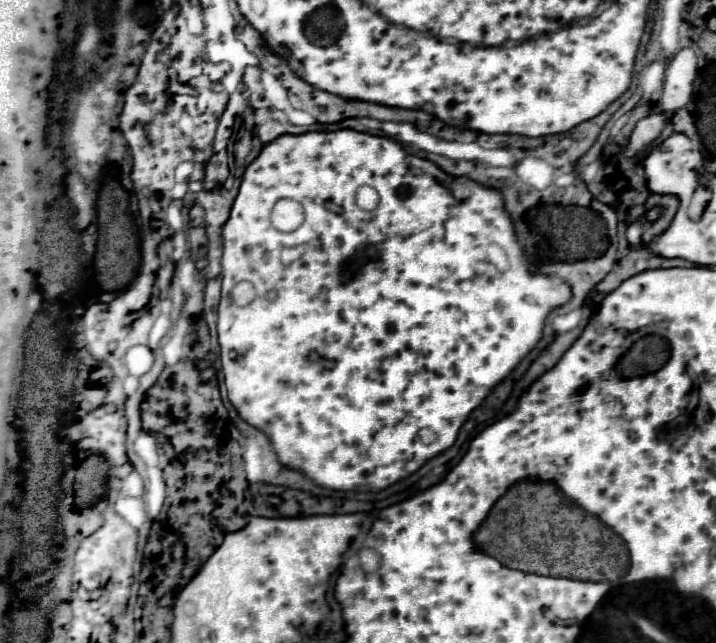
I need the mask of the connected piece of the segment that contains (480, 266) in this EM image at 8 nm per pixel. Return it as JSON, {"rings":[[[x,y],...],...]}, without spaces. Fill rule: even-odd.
{"rings":[[[342,128],[342,130],[334,130],[334,132],[282,134],[282,136],[278,136],[276,140],[264,144],[262,150],[260,150],[260,154],[246,166],[244,176],[242,176],[242,184],[240,184],[240,190],[238,190],[238,196],[236,196],[234,206],[232,206],[232,210],[230,210],[230,218],[228,218],[226,224],[222,226],[222,240],[224,240],[224,252],[222,252],[222,288],[224,288],[224,290],[222,290],[222,300],[220,300],[220,306],[218,306],[218,344],[220,344],[220,362],[222,362],[222,372],[224,372],[224,384],[226,384],[226,388],[228,388],[228,400],[230,400],[232,406],[238,410],[238,416],[240,416],[244,422],[248,422],[250,426],[254,426],[256,430],[260,430],[260,432],[264,432],[264,434],[268,436],[268,440],[270,440],[270,444],[272,444],[272,448],[274,448],[274,452],[276,452],[276,456],[278,456],[278,460],[280,460],[280,464],[284,464],[286,468],[300,470],[306,478],[310,478],[310,480],[312,480],[316,486],[320,486],[320,488],[344,490],[344,492],[348,492],[348,490],[380,492],[380,490],[392,486],[394,482],[398,482],[398,480],[402,480],[402,478],[414,474],[414,472],[416,472],[422,464],[426,464],[430,458],[434,458],[434,456],[442,454],[444,450],[448,450],[448,448],[456,442],[458,432],[460,432],[462,424],[468,420],[468,416],[472,414],[472,410],[474,410],[476,406],[480,406],[480,402],[494,390],[494,386],[500,384],[500,382],[518,366],[518,362],[538,344],[538,340],[542,338],[542,328],[544,328],[546,316],[548,316],[552,310],[564,306],[564,304],[572,298],[572,288],[570,288],[566,282],[554,284],[554,276],[548,276],[548,274],[532,274],[532,272],[530,272],[530,262],[524,262],[526,258],[524,258],[524,254],[522,254],[522,248],[518,246],[518,236],[514,234],[514,224],[510,222],[510,214],[506,214],[506,208],[504,208],[504,202],[502,202],[502,194],[498,194],[498,190],[490,188],[490,186],[482,186],[482,184],[478,184],[478,182],[474,182],[474,180],[470,180],[470,178],[464,178],[464,176],[460,176],[460,178],[450,178],[450,180],[444,180],[444,178],[440,178],[440,176],[450,176],[450,174],[446,174],[442,168],[438,168],[434,162],[430,162],[430,160],[426,160],[426,158],[408,154],[396,140],[386,138],[386,136],[370,136],[370,134],[366,134],[366,132],[356,132],[356,130],[350,130],[350,128]],[[360,186],[372,186],[372,188],[378,192],[378,196],[380,196],[378,206],[376,206],[374,210],[370,210],[370,212],[356,206],[356,190],[358,190]],[[280,198],[298,200],[298,202],[304,206],[304,214],[306,214],[306,220],[302,222],[302,226],[296,228],[294,232],[288,232],[288,234],[278,232],[278,230],[272,228],[272,224],[270,224],[270,210],[272,210],[272,206],[274,206]],[[490,244],[492,244],[492,246],[496,244],[496,250],[500,250],[500,258],[496,258],[496,260],[500,260],[500,264],[498,264],[498,262],[492,262],[492,260],[488,258]],[[288,246],[290,246],[290,248],[292,248],[292,246],[302,246],[304,252],[302,252],[302,256],[300,256],[298,260],[294,260],[294,262],[288,264],[288,268],[286,268],[286,266],[282,264],[280,254],[282,254],[282,250],[288,248]],[[242,280],[252,282],[254,288],[256,288],[256,298],[252,300],[252,304],[248,304],[248,306],[234,306],[234,304],[224,306],[224,292],[230,292],[230,290],[232,290],[238,282],[242,282]],[[422,432],[430,432],[430,436],[432,436],[432,432],[434,432],[432,440],[430,440],[430,442],[424,442],[422,436],[420,436]]]}

